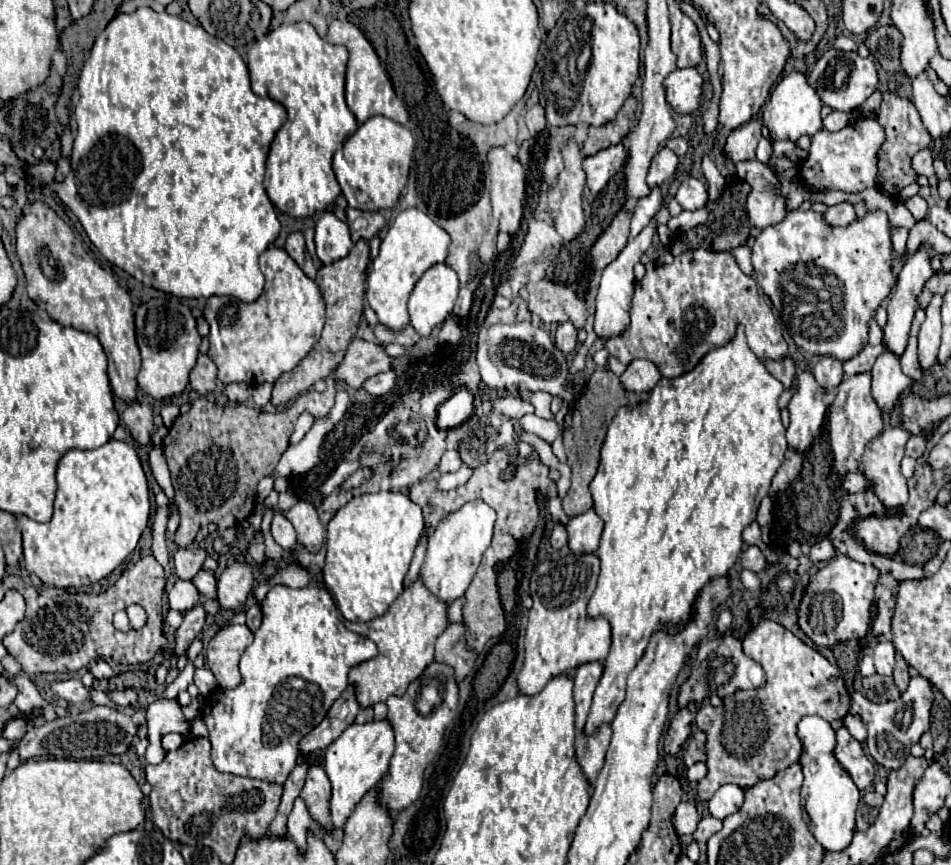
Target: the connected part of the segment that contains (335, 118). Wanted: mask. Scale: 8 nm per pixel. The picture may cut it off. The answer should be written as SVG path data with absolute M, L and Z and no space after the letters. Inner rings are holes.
M296 22L296 24L282 24L276 30L268 32L262 40L258 40L250 52L248 52L248 70L252 80L252 90L256 94L270 96L272 100L280 102L286 112L288 120L278 130L268 162L266 162L266 194L270 202L286 216L294 218L306 218L316 212L324 212L338 196L340 196L340 184L332 172L332 156L350 134L358 128L358 122L354 114L348 110L344 100L344 76L346 76L346 62L348 62L348 50L344 46L334 46L318 36L318 32L308 22Z

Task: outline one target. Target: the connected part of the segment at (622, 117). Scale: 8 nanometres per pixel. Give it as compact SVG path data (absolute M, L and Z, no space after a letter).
M630 96L612 122L608 122L604 126L598 126L598 128L594 128L594 126L590 128L588 138L582 146L582 156L592 156L592 154L596 154L596 152L600 152L608 146L620 144L622 138L630 132L630 128L636 122L634 112L636 112L636 98Z

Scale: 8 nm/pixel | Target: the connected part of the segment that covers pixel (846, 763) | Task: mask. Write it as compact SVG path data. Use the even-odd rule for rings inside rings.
M842 726L838 732L838 746L836 746L836 758L846 768L846 772L852 776L854 784L860 792L872 786L874 780L874 766L868 760L868 756L862 750L862 744L850 736L850 732Z

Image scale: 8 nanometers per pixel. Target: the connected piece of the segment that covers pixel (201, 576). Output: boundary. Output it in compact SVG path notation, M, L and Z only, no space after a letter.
M200 568L198 574L192 578L192 584L198 588L200 594L204 594L206 598L216 598L216 576L210 570Z

